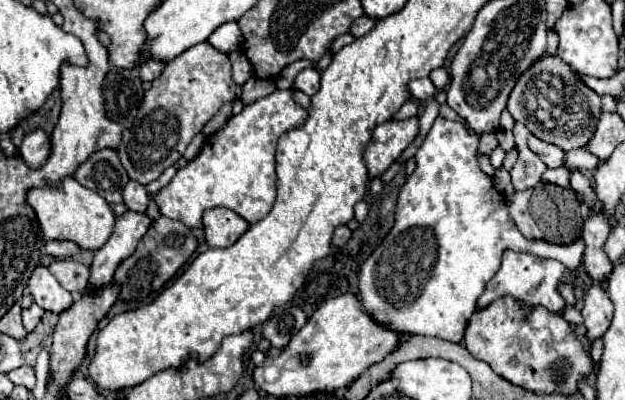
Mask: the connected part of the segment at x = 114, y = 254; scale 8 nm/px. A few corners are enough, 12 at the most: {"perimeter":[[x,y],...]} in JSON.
{"perimeter":[[125,211],[95,253],[89,289],[111,283],[117,265],[135,251],[151,219]]}

